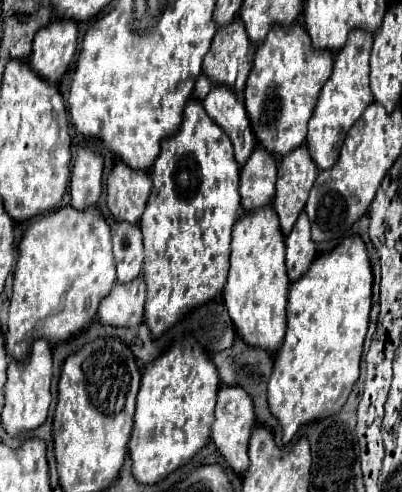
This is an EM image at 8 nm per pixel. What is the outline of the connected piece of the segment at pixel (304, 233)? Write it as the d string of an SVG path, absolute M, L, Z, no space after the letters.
M305 212L299 214L291 234L285 238L285 246L287 246L287 274L291 282L295 282L309 270L311 262L317 256L317 246L311 240L311 222Z

